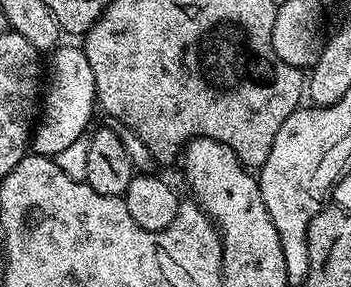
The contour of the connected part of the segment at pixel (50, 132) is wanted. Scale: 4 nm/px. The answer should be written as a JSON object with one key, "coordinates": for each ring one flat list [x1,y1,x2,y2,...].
{"coordinates":[[61,44,51,50,52,74,46,77,46,92,42,97,42,108,34,125,30,142,31,148,41,157,55,159,58,151,70,147,74,139,85,136,89,132,92,121,92,108,97,108,94,71,90,69,90,59,86,59,83,48,79,44]]}

